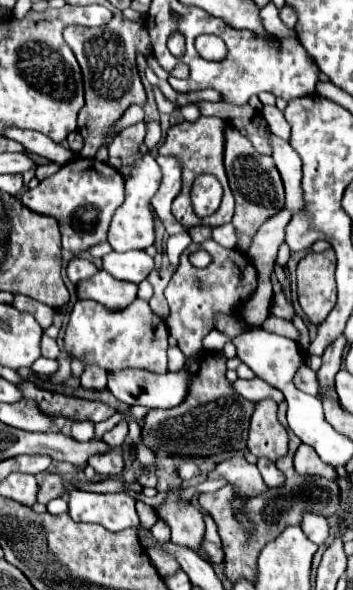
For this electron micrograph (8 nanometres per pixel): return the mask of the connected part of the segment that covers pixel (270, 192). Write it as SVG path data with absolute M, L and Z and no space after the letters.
M227 126L225 130L225 170L227 170L229 186L235 196L233 226L237 230L237 246L247 250L259 226L279 208L283 208L285 204L283 182L281 176L277 174L273 158L257 154L257 150L253 150L253 144L239 130L233 130L233 126Z

